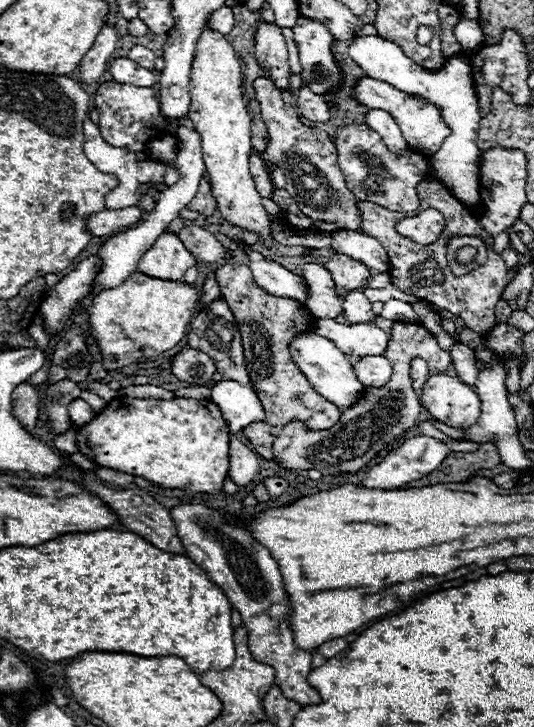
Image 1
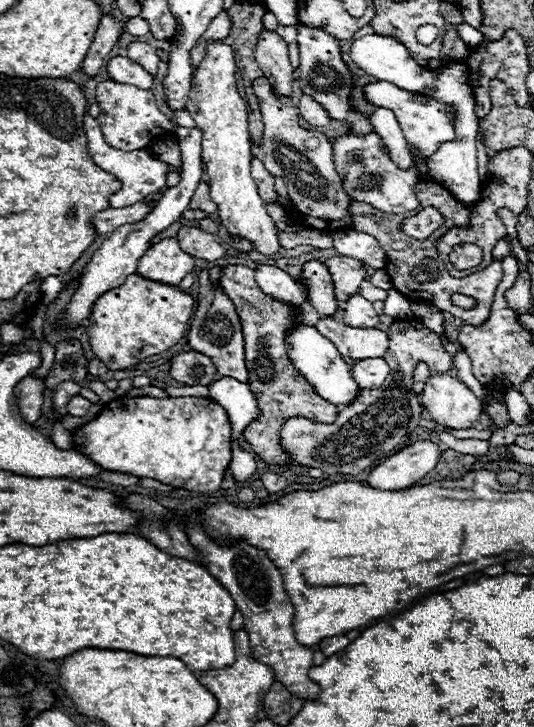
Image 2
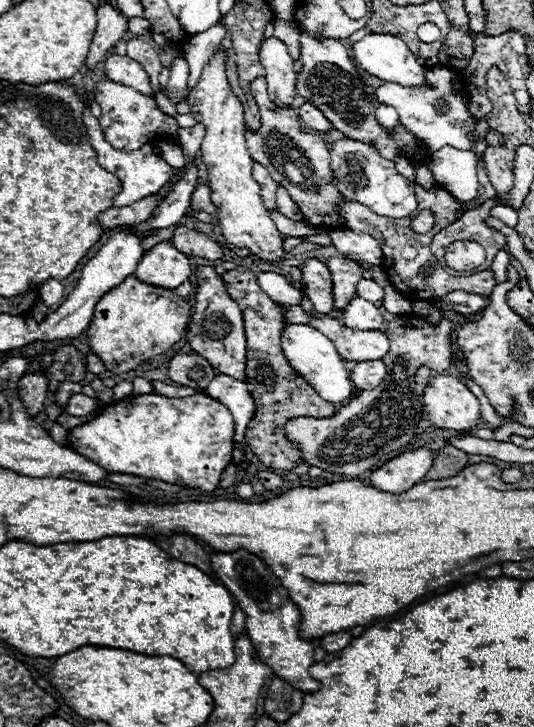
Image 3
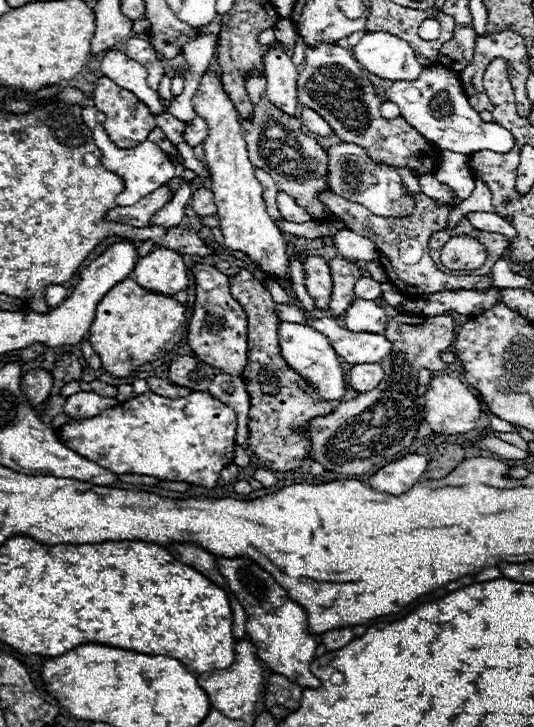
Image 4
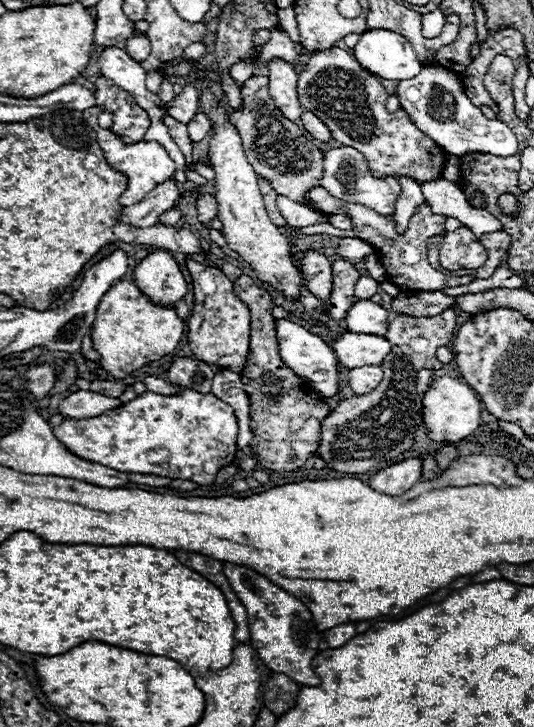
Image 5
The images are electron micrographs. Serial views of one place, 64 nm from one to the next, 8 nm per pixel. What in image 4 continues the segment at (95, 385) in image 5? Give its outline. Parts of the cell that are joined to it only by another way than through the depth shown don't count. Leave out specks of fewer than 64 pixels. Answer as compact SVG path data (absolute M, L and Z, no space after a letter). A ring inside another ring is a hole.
M94 380L94 382L90 382L92 384L92 392L96 392L96 394L102 394L102 396L116 396L118 394L118 388L116 386L110 386L110 384L104 384L104 382L100 382L100 380Z

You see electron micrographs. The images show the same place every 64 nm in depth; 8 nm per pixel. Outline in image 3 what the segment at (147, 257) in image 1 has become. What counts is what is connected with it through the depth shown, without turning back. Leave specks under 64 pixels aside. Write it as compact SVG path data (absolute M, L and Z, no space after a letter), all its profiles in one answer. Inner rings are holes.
M160 242L150 248L138 262L134 276L150 286L162 286L166 290L176 290L192 274L192 266L186 254L178 252L172 242Z

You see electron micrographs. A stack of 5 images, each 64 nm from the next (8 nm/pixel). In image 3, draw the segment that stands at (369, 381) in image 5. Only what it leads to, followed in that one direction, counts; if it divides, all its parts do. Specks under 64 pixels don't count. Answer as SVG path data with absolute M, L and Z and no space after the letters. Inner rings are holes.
M382 360L358 362L350 372L350 380L356 390L372 390L384 378L386 378L386 368L384 368Z

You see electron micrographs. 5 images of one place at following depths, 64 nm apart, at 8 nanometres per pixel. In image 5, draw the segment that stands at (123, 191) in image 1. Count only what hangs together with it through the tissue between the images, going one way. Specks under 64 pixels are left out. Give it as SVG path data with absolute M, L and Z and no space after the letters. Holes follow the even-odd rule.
M94 106L94 108L90 108L90 110L84 112L84 118L86 118L86 122L90 122L90 126L96 130L96 134L98 134L98 144L102 146L108 164L110 164L112 168L124 172L124 174L130 178L128 190L126 190L126 194L122 194L120 202L122 202L122 206L132 206L132 204L140 202L140 200L142 200L150 190L154 190L158 184L166 182L166 178L172 178L174 172L176 172L176 164L174 164L174 160L168 156L168 152L164 150L164 146L158 144L158 142L144 142L144 140L140 140L140 142L134 142L134 144L124 144L118 134L100 128L100 126L98 126L98 114L100 114L100 112L104 112L104 110L102 110L100 106Z

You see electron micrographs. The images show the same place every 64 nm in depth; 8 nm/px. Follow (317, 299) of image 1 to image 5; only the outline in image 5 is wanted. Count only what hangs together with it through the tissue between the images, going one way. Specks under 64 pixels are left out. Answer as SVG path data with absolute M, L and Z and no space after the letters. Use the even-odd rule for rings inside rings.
M306 250L300 260L302 274L306 278L306 288L320 300L328 300L332 292L332 264L326 256L316 250Z

